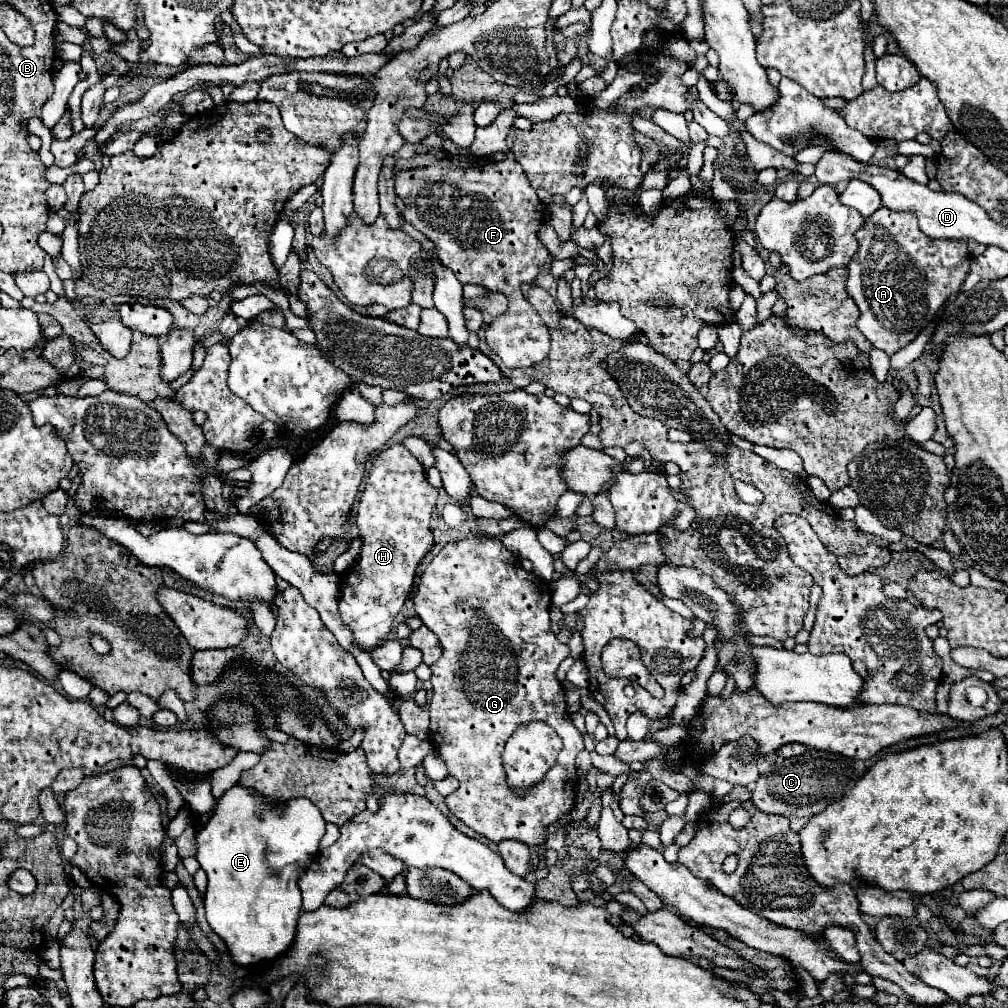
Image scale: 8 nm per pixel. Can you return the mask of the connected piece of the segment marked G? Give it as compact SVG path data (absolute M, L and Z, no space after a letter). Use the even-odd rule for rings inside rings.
M484 533L468 535L460 543L448 543L428 563L414 591L414 609L418 617L438 635L442 645L442 657L432 665L430 683L434 695L428 701L428 739L442 753L450 775L460 781L458 791L446 797L446 805L460 821L494 843L518 839L528 847L538 847L546 841L546 827L574 807L574 789L578 783L574 757L584 749L584 743L566 711L564 689L556 681L556 669L570 655L570 649L560 643L550 629L550 603L550 587L534 573L524 571L520 559L502 547L498 539ZM528 721L544 721L554 727L564 741L564 749L544 781L518 797L506 785L502 749L514 729Z

